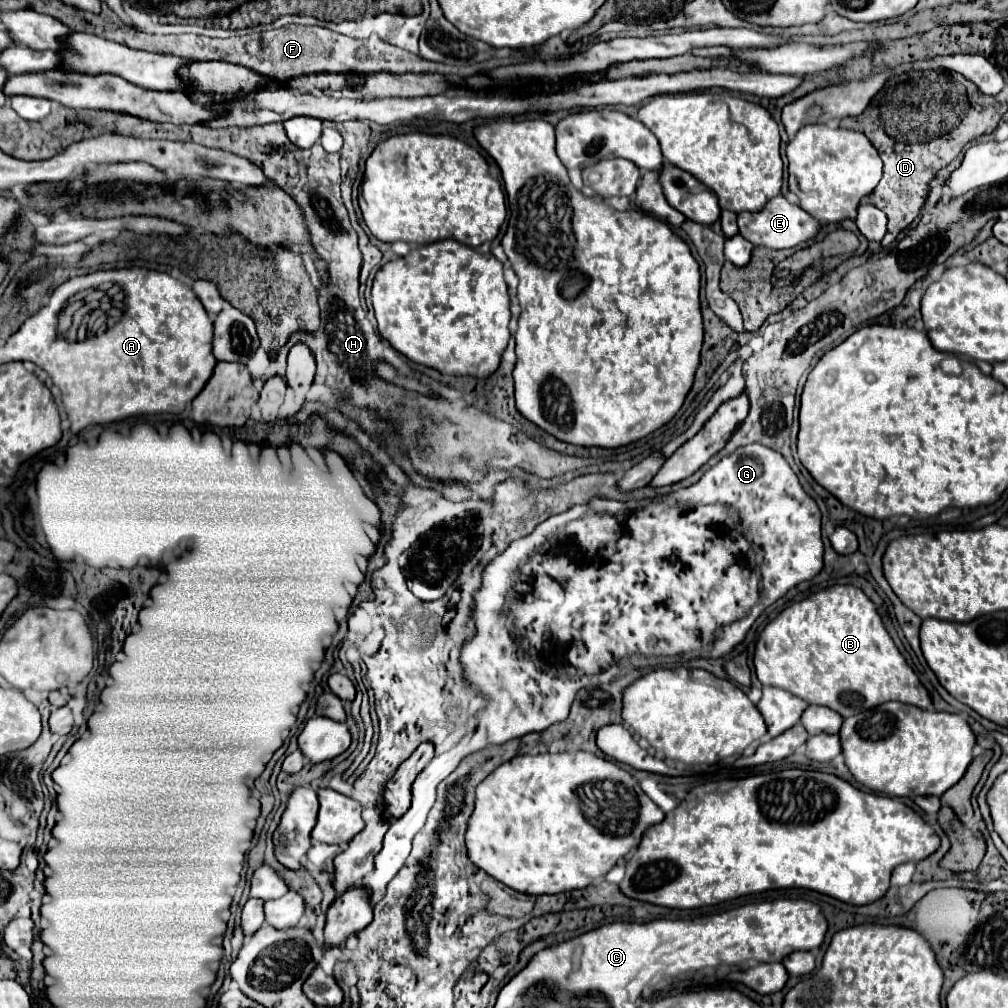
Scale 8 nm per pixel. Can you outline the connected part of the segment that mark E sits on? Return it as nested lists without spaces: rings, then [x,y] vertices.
[[[777,195],[771,201],[767,201],[767,205],[757,213],[739,215],[739,233],[753,245],[765,245],[771,249],[795,247],[799,243],[813,239],[817,231],[819,231],[819,223],[809,213],[805,213],[799,205],[791,205],[783,195]]]

